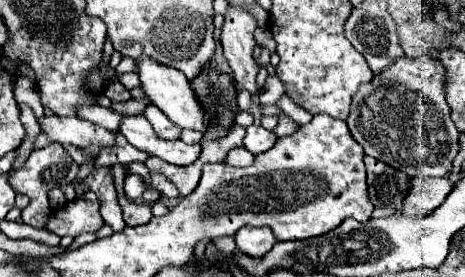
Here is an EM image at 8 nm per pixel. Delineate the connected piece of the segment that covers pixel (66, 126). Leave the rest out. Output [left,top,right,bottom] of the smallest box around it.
[38,116,114,162]

